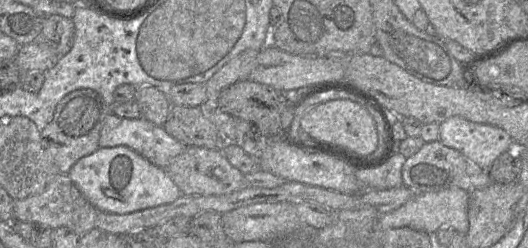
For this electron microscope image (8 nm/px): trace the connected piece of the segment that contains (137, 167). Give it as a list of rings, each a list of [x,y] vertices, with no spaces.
[[[126,146],[99,147],[95,152],[80,158],[67,175],[97,210],[113,214],[128,214],[172,203],[182,195],[166,169],[154,165]]]

